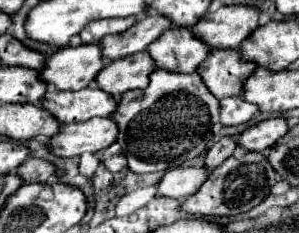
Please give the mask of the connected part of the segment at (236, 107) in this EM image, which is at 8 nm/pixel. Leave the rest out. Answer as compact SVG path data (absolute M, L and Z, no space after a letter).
M226 97L220 101L222 105L222 113L220 113L220 121L222 125L240 125L252 119L252 115L256 115L260 109L254 103L244 101L242 97Z

